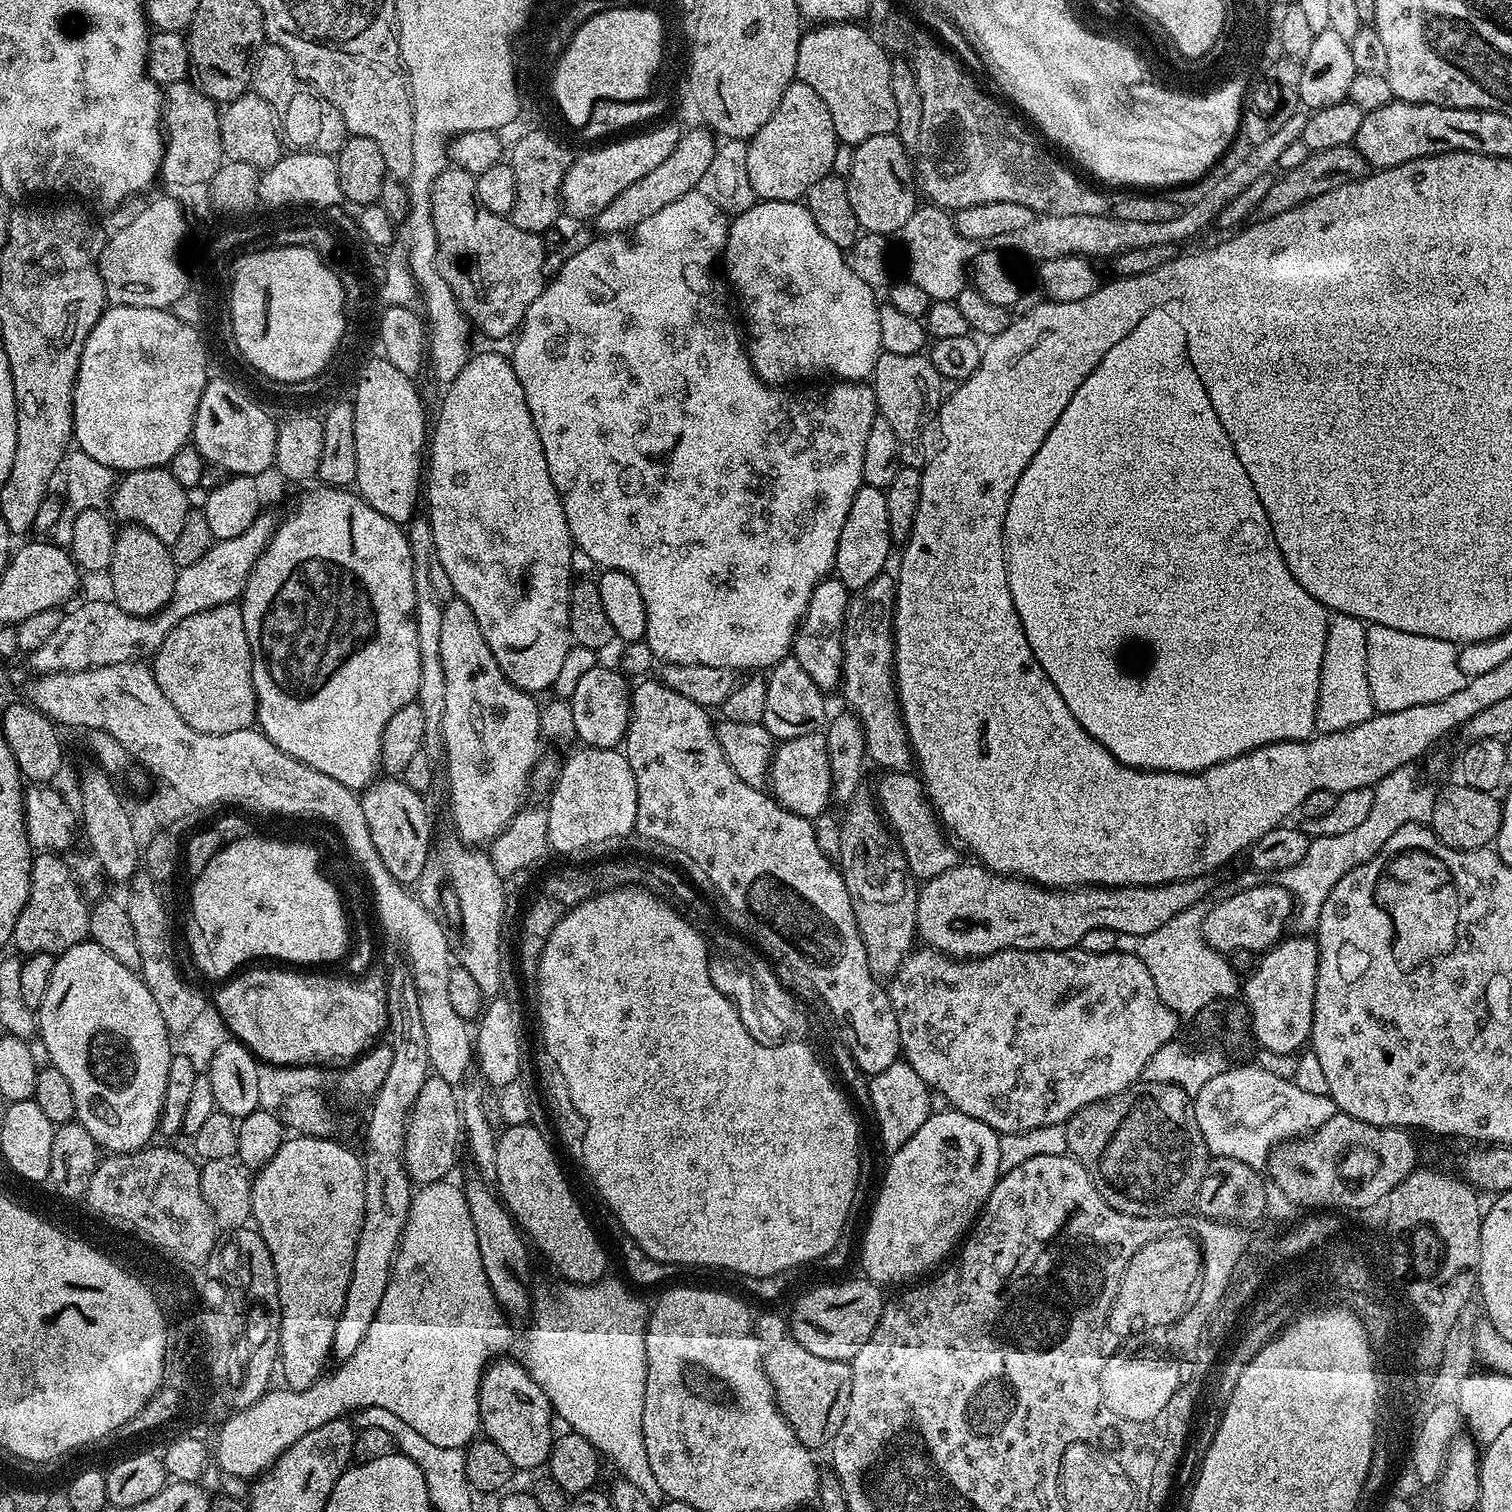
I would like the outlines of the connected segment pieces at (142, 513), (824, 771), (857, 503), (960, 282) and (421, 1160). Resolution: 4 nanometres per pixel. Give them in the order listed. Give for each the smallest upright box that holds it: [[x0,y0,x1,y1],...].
[[110,466,190,546],[768,732,833,818],[835,486,894,590],[898,207,974,301],[404,1074,462,1185]]

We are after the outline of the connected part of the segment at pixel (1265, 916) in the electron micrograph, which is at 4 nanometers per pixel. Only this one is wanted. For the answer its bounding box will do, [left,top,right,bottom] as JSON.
[1204,882,1293,954]

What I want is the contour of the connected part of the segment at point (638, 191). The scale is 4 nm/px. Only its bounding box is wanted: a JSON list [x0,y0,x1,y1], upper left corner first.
[594,127,718,233]

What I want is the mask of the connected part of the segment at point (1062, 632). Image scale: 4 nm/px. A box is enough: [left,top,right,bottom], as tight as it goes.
[1004,308,1330,772]

